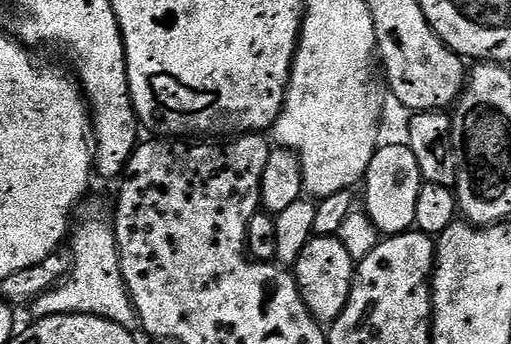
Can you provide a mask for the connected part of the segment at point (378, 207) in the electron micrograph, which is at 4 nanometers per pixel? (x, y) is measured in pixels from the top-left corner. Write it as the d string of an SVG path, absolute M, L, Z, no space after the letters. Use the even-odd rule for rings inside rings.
M382 144L373 154L369 169L365 172L363 190L365 189L364 212L372 219L378 234L392 235L408 233L415 226L415 207L419 207L419 195L423 178L419 163L408 144Z

